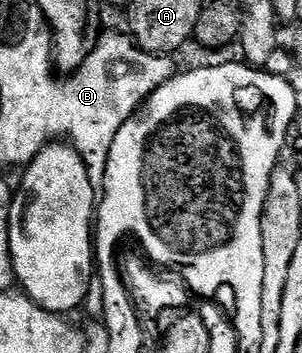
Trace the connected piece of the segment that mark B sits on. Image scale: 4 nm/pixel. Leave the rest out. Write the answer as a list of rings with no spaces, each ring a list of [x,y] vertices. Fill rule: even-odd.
[[[107,33],[96,45],[94,42],[90,46],[82,67],[66,79],[59,80],[59,89],[63,89],[63,131],[83,157],[87,164],[89,179],[95,183],[101,183],[105,179],[109,151],[113,147],[113,139],[117,139],[117,131],[121,131],[123,124],[142,109],[143,102],[151,94],[157,92],[170,77],[176,76],[177,68],[175,69],[171,60],[172,58],[167,55],[146,53],[130,36],[122,37],[119,33]]]

